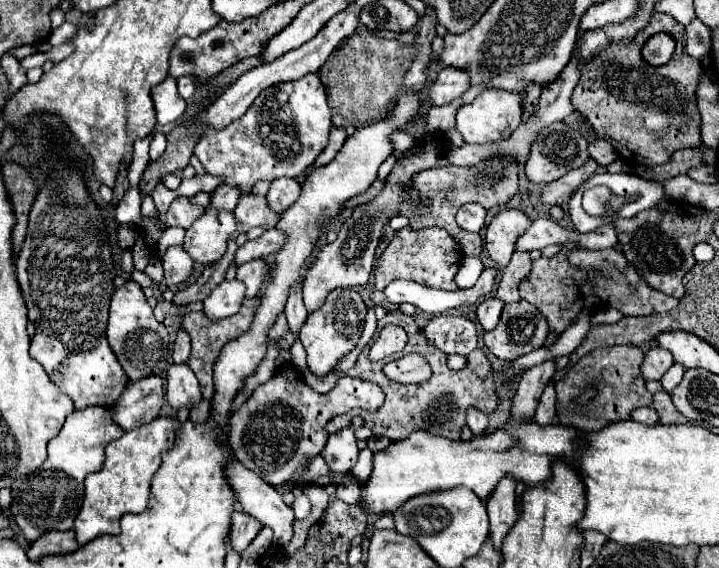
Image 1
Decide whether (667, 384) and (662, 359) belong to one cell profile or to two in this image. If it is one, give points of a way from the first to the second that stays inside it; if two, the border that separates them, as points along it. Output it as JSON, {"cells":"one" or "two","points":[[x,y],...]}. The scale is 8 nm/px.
{"cells":"two","points":[[660,381],[662,379],[662,376],[664,376],[664,374],[666,374],[666,372],[675,363]]}

